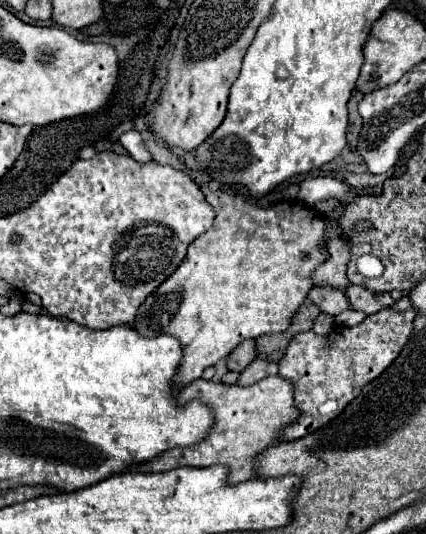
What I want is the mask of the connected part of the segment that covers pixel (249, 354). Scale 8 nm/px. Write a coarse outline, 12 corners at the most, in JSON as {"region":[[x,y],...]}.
{"region":[[243,340],[227,370],[243,372],[255,360],[255,340]]}

